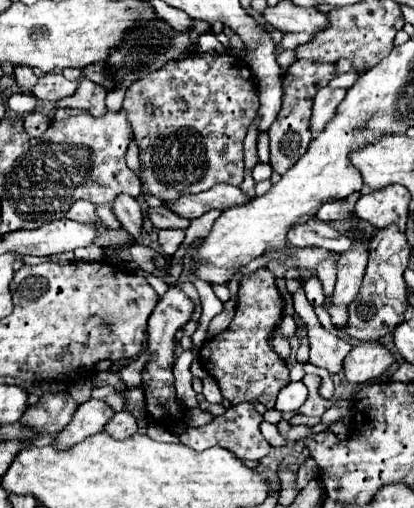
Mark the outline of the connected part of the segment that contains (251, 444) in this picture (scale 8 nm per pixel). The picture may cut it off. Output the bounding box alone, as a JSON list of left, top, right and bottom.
[178,403,270,461]

